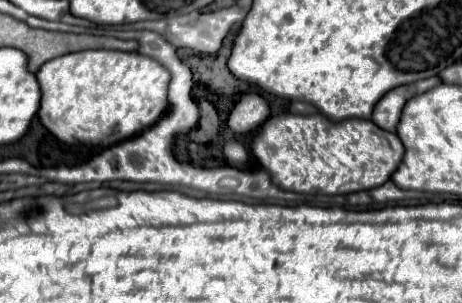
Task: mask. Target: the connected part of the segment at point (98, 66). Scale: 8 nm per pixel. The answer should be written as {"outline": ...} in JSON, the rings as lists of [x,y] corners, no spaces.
{"outline":[[[88,49],[56,57],[36,73],[42,101],[38,117],[62,143],[110,147],[152,127],[167,111],[170,71],[158,61],[126,51]]]}

